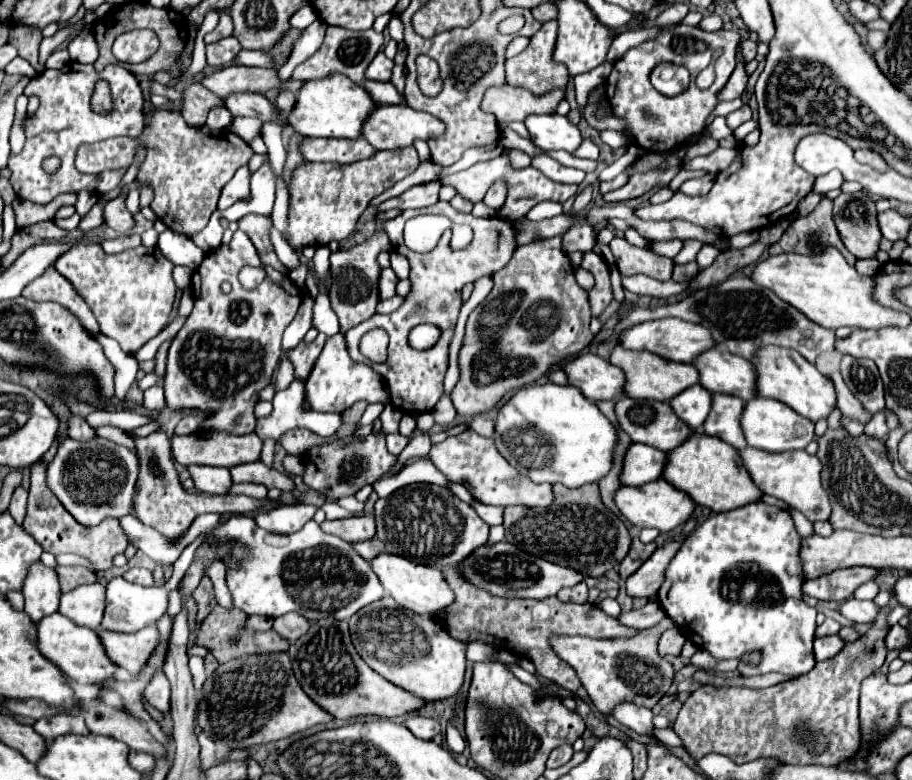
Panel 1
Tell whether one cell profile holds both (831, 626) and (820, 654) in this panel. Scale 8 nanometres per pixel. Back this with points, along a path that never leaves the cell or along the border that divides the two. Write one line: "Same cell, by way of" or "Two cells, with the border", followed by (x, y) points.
Two cells, with the border (814, 637), (825, 637), (838, 634)

